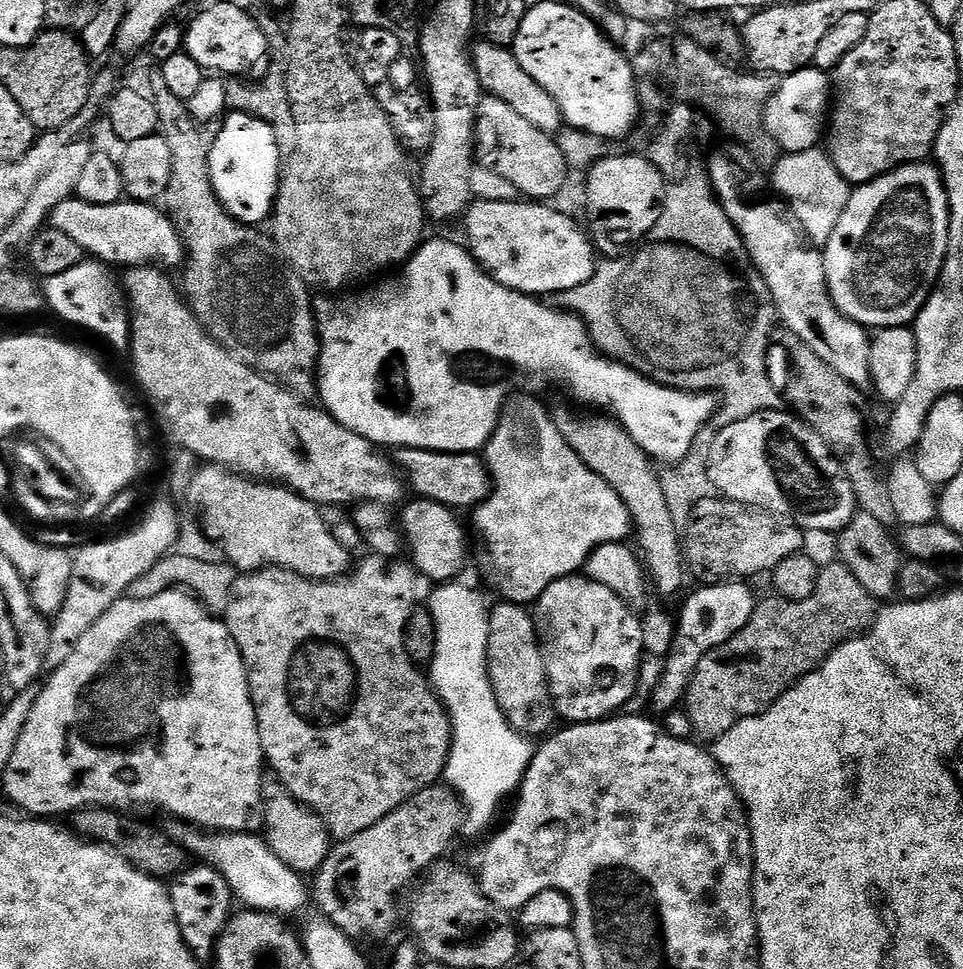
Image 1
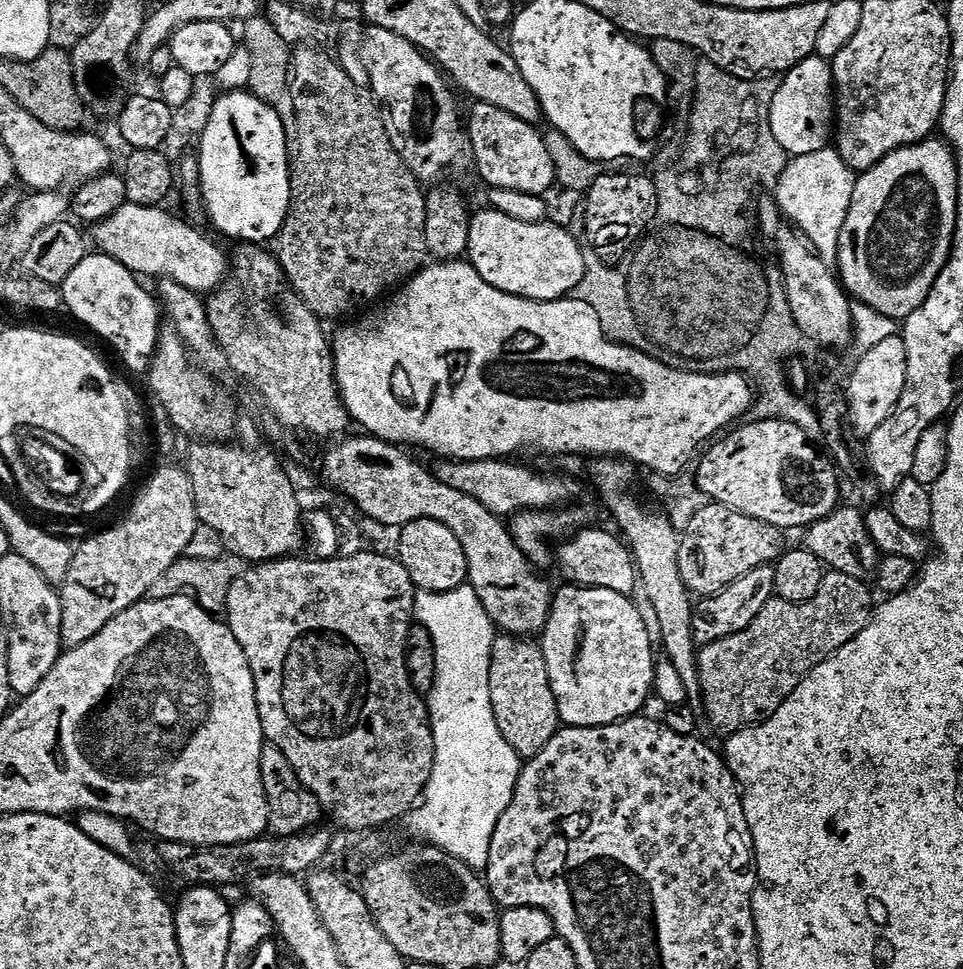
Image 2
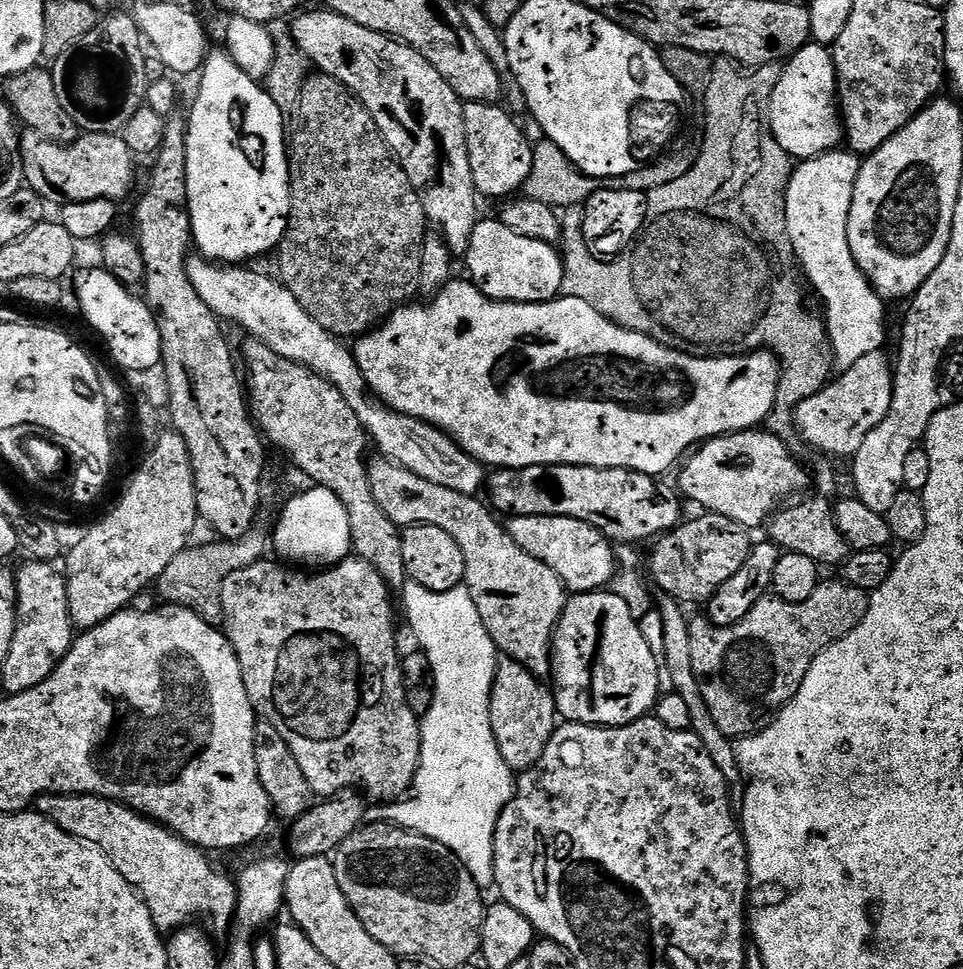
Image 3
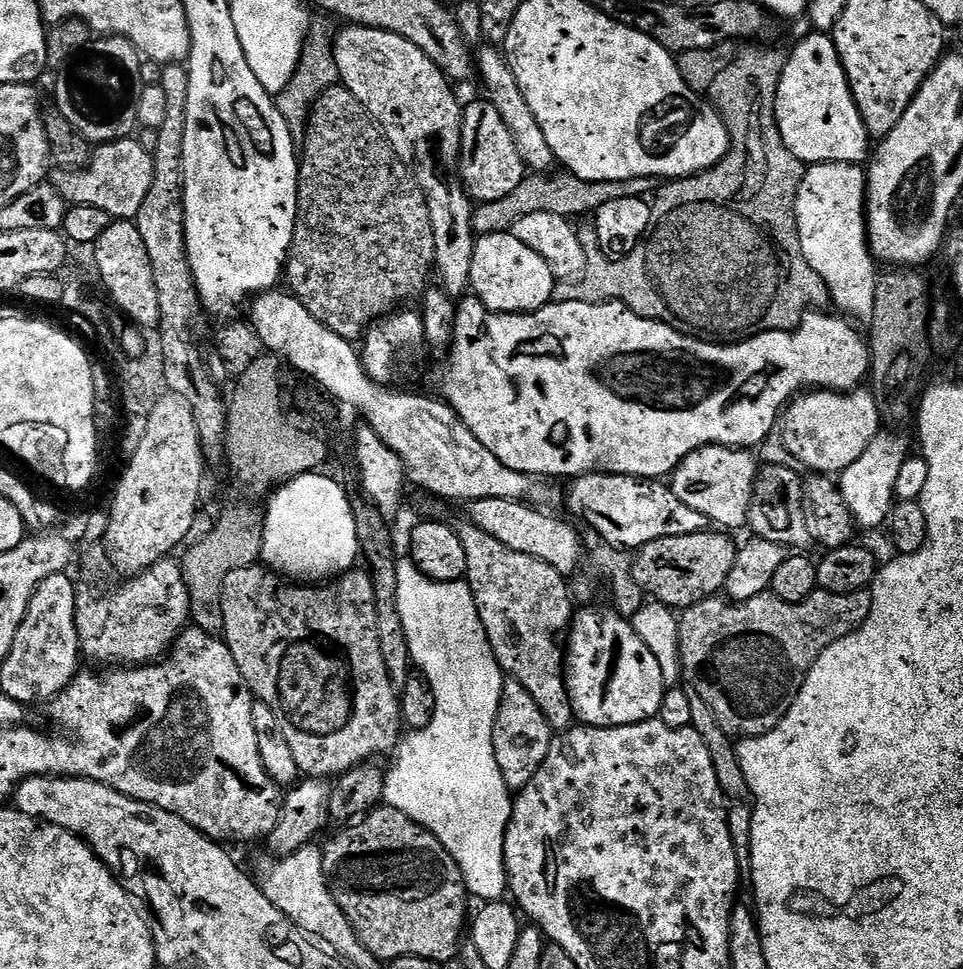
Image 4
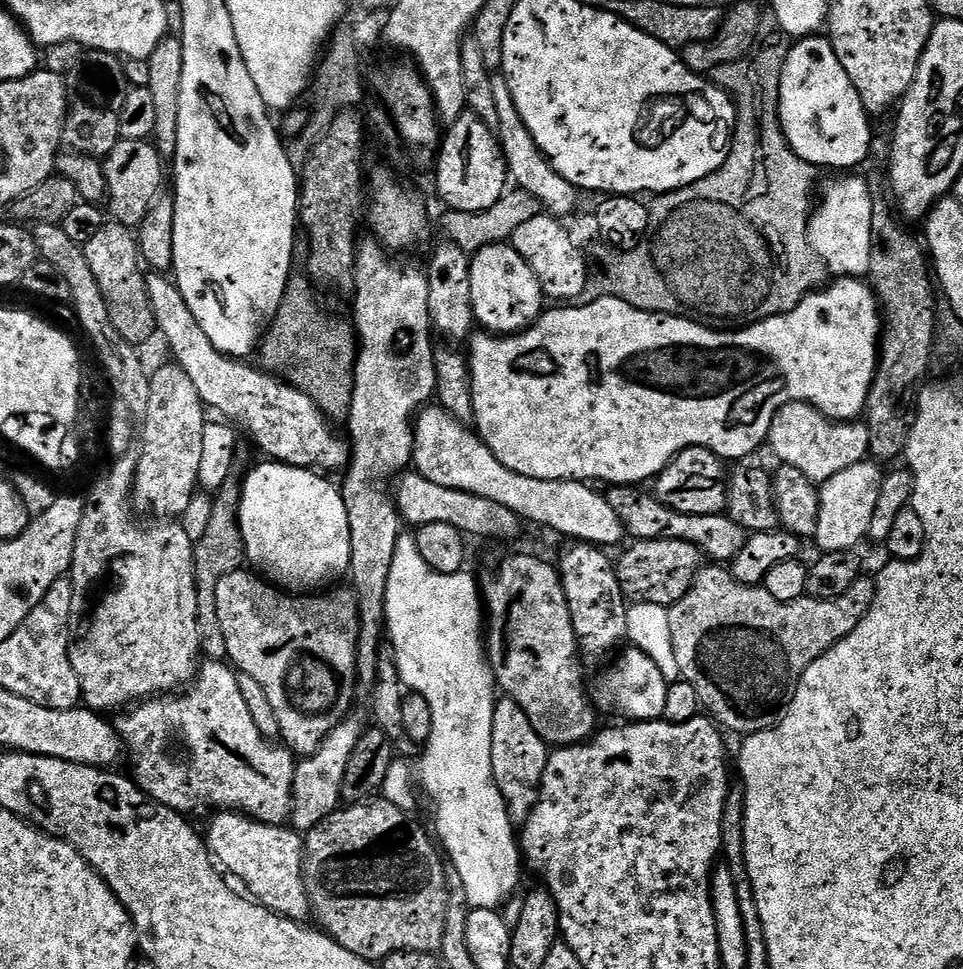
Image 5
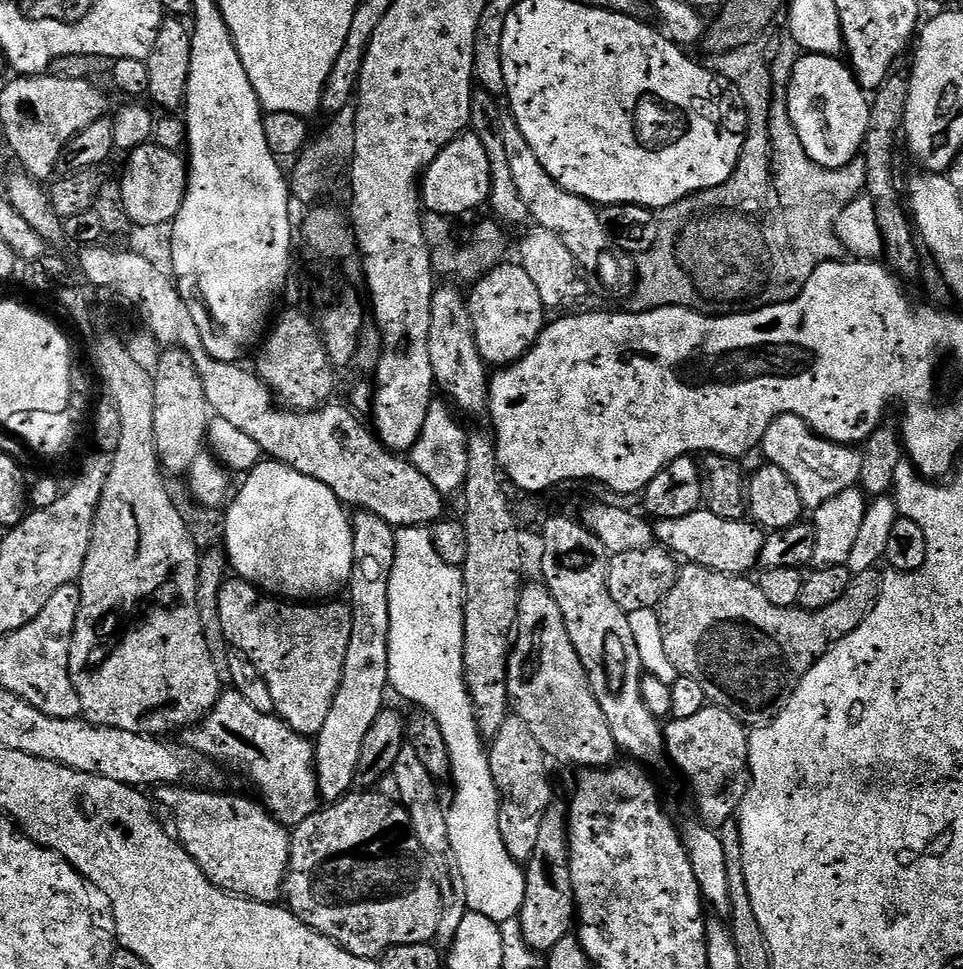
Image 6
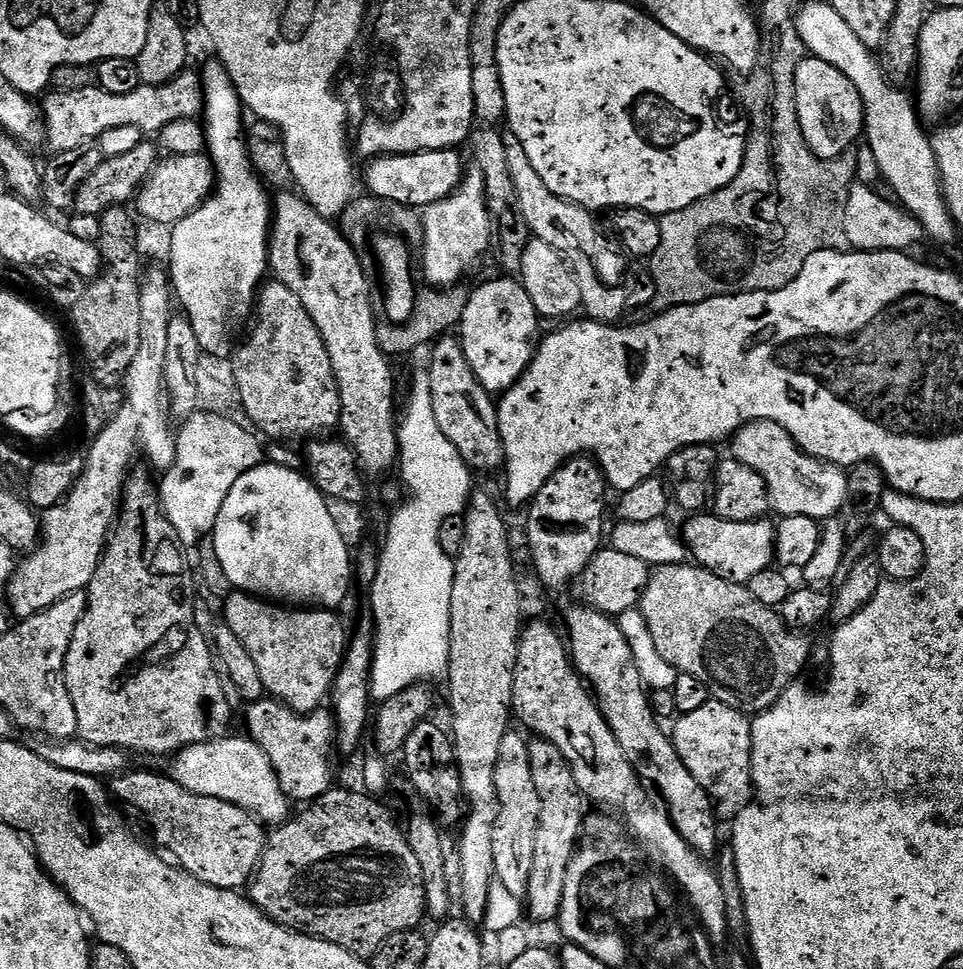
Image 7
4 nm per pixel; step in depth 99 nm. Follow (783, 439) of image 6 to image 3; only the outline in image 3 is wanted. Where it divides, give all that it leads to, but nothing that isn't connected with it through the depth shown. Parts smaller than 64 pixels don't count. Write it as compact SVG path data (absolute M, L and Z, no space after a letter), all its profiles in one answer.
M883 351L866 354L866 358L854 362L854 366L839 373L821 392L806 398L806 402L798 405L796 431L799 439L805 440L808 448L816 448L833 458L839 458L839 456L851 458L858 450L862 450L862 442L866 442L866 434L870 434L870 430L874 430L874 426L878 426L878 422L882 422L890 410L894 368L891 363L888 365L888 360L884 355Z

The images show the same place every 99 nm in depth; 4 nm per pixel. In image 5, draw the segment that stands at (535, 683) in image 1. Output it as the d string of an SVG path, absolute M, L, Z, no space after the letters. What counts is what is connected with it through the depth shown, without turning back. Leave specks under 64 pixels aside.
M497 699L492 727L492 769L513 825L524 825L534 810L536 799L540 797L540 783L549 755L549 745L542 738L538 738L538 730L530 726L526 710L522 710L522 706L518 706L518 702L513 700Z

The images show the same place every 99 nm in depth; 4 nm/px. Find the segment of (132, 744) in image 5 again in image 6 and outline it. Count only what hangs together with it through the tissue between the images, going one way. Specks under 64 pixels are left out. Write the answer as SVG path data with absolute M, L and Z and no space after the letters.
M235 690L221 691L215 706L187 736L187 747L199 756L215 760L217 765L229 764L230 767L245 772L256 783L261 796L259 799L268 815L283 828L297 828L321 807L313 741L295 732L279 716L254 710L254 706L250 706L250 702L246 702L246 698L242 698L242 694Z

